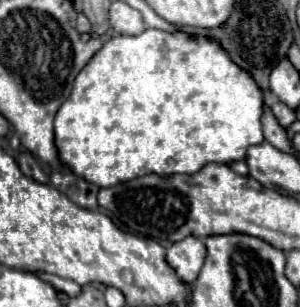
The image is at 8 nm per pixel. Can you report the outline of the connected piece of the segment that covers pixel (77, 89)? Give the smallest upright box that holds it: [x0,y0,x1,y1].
[56,28,262,188]

